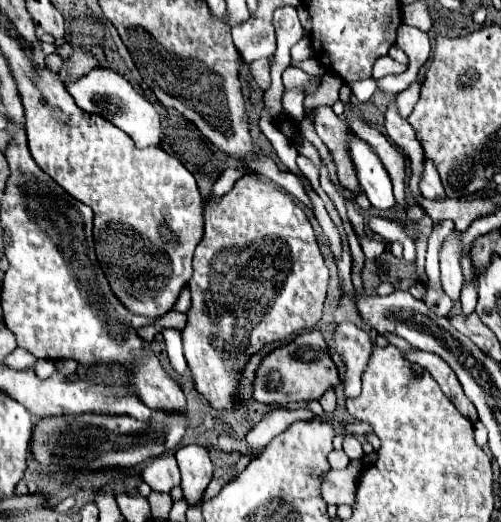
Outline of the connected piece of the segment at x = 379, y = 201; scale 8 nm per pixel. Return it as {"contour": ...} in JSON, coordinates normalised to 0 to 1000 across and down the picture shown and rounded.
{"contour":[[[701,262],[697,282],[701,282],[701,305],[709,312],[717,351],[725,354],[741,393],[764,404],[788,397],[780,343],[764,324],[756,301],[745,293],[745,285],[717,262]]]}

